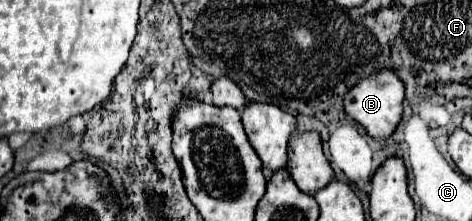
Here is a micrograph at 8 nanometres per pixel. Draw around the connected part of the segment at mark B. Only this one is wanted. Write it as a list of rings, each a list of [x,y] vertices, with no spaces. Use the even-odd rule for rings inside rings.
[[[381,70],[381,74],[375,74],[371,78],[359,82],[357,86],[351,88],[351,92],[347,92],[345,112],[357,124],[361,124],[371,138],[389,138],[395,132],[395,128],[397,128],[397,124],[401,120],[403,98],[405,98],[403,82],[395,76],[395,72]]]

